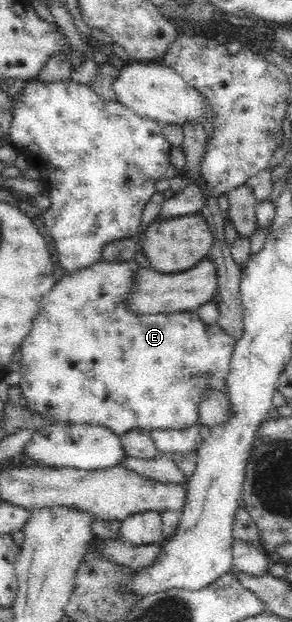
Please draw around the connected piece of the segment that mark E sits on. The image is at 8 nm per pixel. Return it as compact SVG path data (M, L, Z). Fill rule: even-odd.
M135 259L129 262L99 260L99 262L95 262L95 264L87 266L87 268L79 268L75 272L64 272L59 282L56 282L53 288L42 298L29 334L22 340L19 348L22 352L22 359L18 362L21 374L19 385L22 391L22 398L25 399L29 411L62 423L107 426L114 434L121 437L134 429L149 432L157 429L186 430L191 426L199 425L198 409L202 402L202 396L211 390L227 394L227 383L225 382L227 382L227 374L229 374L230 370L231 356L238 340L227 334L217 323L207 325L201 322L196 312L135 314L134 311L126 308L126 298L132 291L132 286L136 279L136 270L139 267Z

